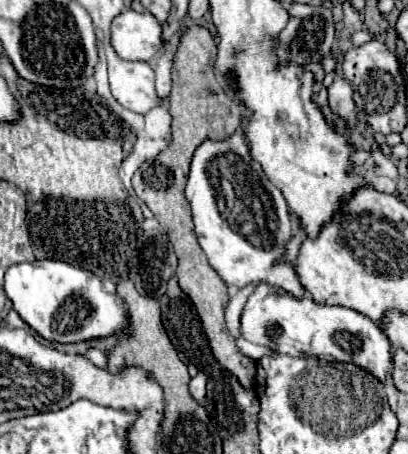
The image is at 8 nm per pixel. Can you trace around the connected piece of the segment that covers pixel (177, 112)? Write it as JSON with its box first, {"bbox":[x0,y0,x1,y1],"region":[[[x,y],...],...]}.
{"bbox":[133,26,257,390],"region":[[[193,26],[187,34],[181,36],[179,48],[173,58],[173,70],[171,70],[173,72],[173,90],[169,96],[169,112],[173,116],[171,144],[155,160],[143,162],[143,166],[139,168],[139,174],[135,172],[133,176],[133,186],[135,186],[137,196],[149,206],[149,210],[161,222],[161,226],[165,228],[175,248],[175,254],[179,258],[179,266],[177,266],[179,286],[191,298],[191,302],[195,304],[199,312],[199,318],[209,338],[209,346],[213,350],[215,360],[225,370],[229,370],[233,376],[237,376],[243,388],[251,390],[255,384],[255,376],[257,376],[257,362],[243,356],[235,348],[235,338],[225,328],[223,310],[229,302],[227,286],[217,276],[217,272],[207,264],[207,258],[193,232],[189,202],[185,200],[189,164],[191,164],[193,152],[197,150],[197,144],[203,144],[209,138],[215,138],[215,140],[229,138],[239,128],[241,118],[247,114],[245,106],[241,106],[235,98],[231,98],[223,82],[217,80],[217,74],[213,68],[215,56],[217,56],[217,46],[207,28]]]}

